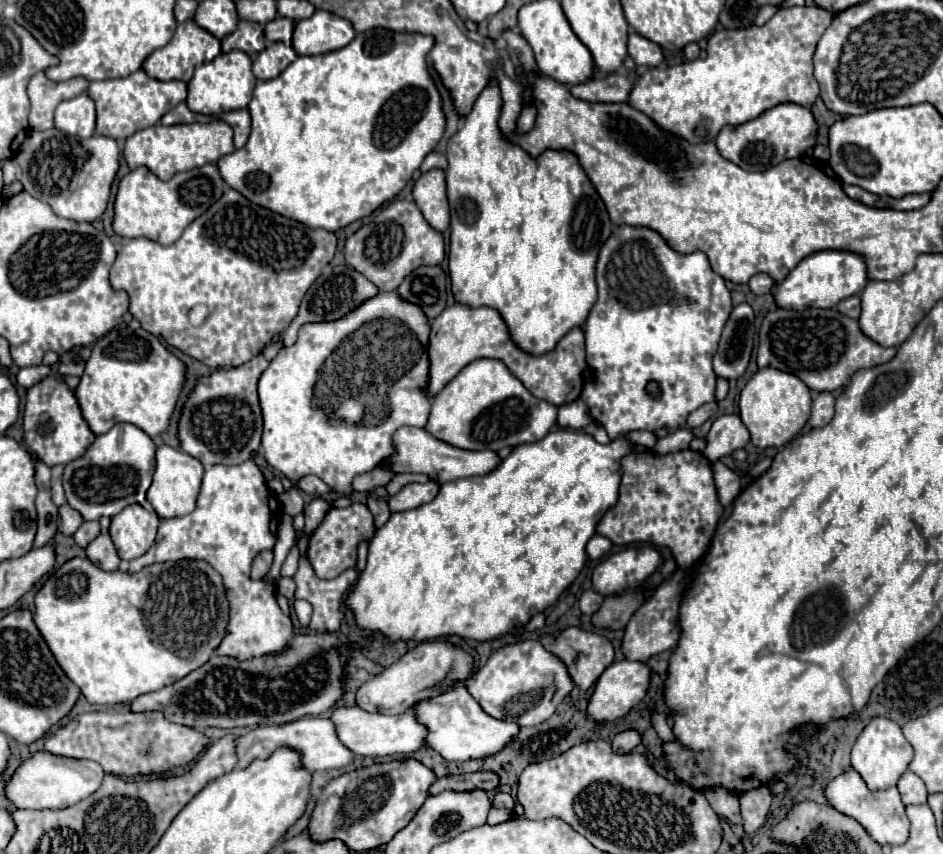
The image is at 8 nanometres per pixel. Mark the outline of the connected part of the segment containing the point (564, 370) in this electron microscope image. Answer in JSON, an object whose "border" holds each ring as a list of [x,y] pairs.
{"border":[[[453,303],[435,321],[431,321],[431,341],[429,341],[429,395],[437,395],[465,365],[475,359],[499,359],[503,361],[521,383],[539,399],[553,405],[565,405],[579,399],[583,391],[583,369],[585,369],[585,337],[581,327],[573,327],[553,351],[543,355],[531,355],[511,341],[507,323],[493,307],[467,307]]]}

